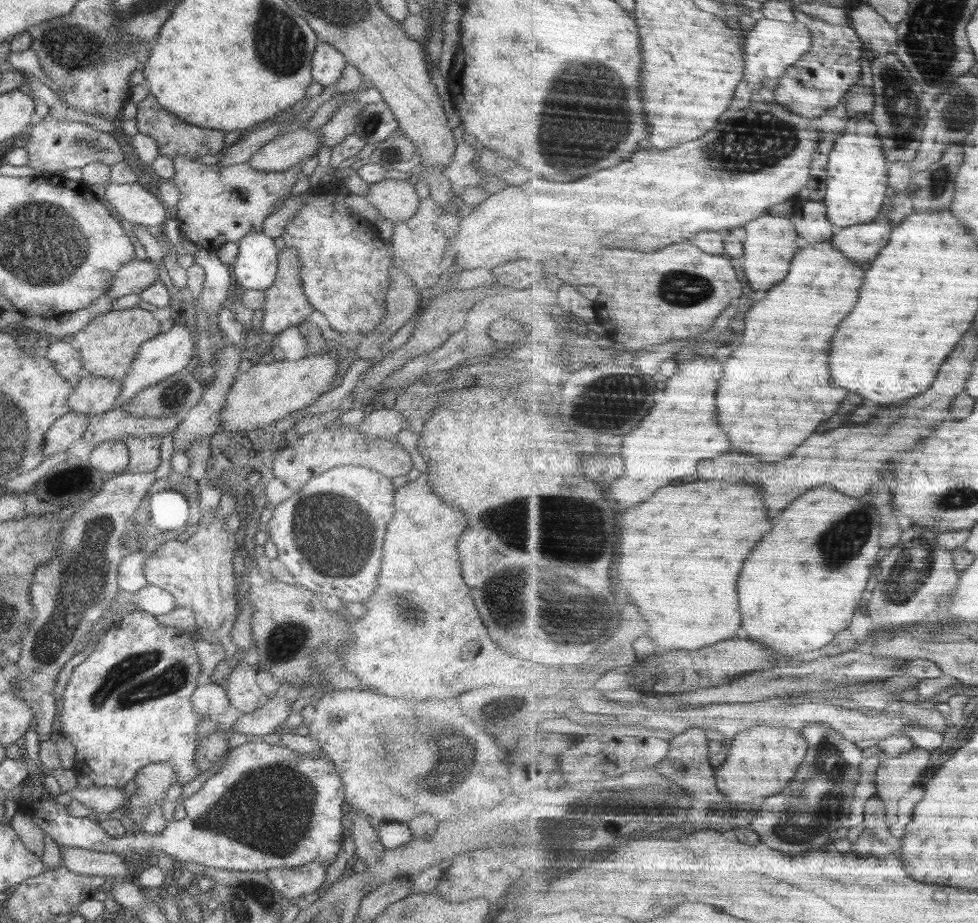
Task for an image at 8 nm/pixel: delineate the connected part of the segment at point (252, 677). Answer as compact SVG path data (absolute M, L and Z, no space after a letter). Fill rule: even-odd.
M235 664L229 674L227 698L229 704L242 715L251 714L260 708L263 691L257 684L257 668L248 664Z

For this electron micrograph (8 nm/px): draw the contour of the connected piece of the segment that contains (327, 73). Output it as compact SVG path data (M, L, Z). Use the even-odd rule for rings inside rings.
M318 42L312 57L311 75L324 86L338 82L346 66L344 55L327 42Z

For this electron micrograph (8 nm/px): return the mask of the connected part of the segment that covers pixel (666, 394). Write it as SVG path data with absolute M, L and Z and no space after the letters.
M698 356L679 363L678 371L661 392L662 400L659 398L656 410L640 423L640 430L636 428L626 436L622 456L628 470L608 490L610 498L616 500L622 510L650 500L656 490L666 488L676 480L698 474L702 460L718 458L730 450L730 438L722 432L716 416L716 392L724 374L724 364L708 358L712 356Z

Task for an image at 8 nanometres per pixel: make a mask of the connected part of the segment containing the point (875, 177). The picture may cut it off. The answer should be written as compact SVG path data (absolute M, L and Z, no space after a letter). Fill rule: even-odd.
M851 118L844 138L830 156L830 186L826 196L827 218L837 229L874 223L882 216L885 200L889 197L889 162L878 138L878 126L868 118Z

